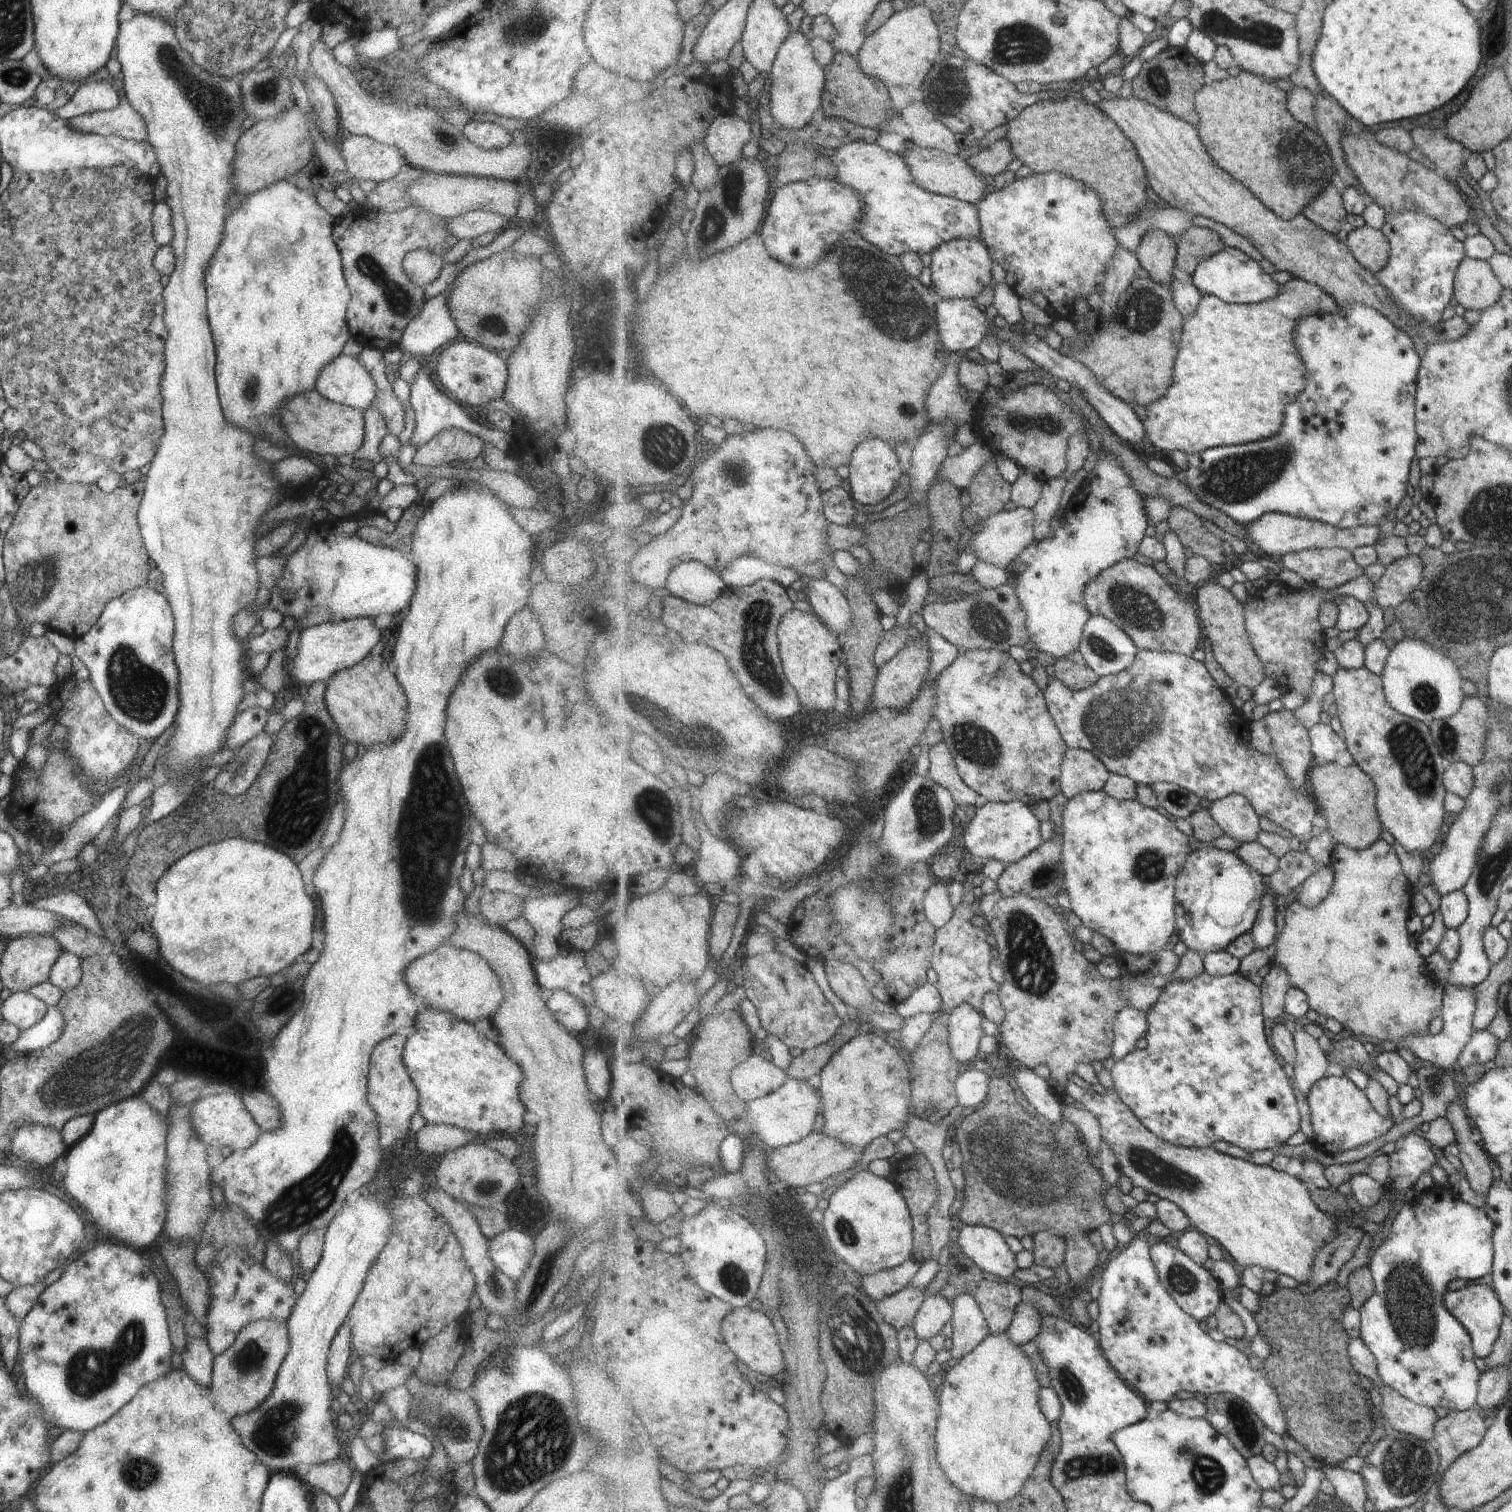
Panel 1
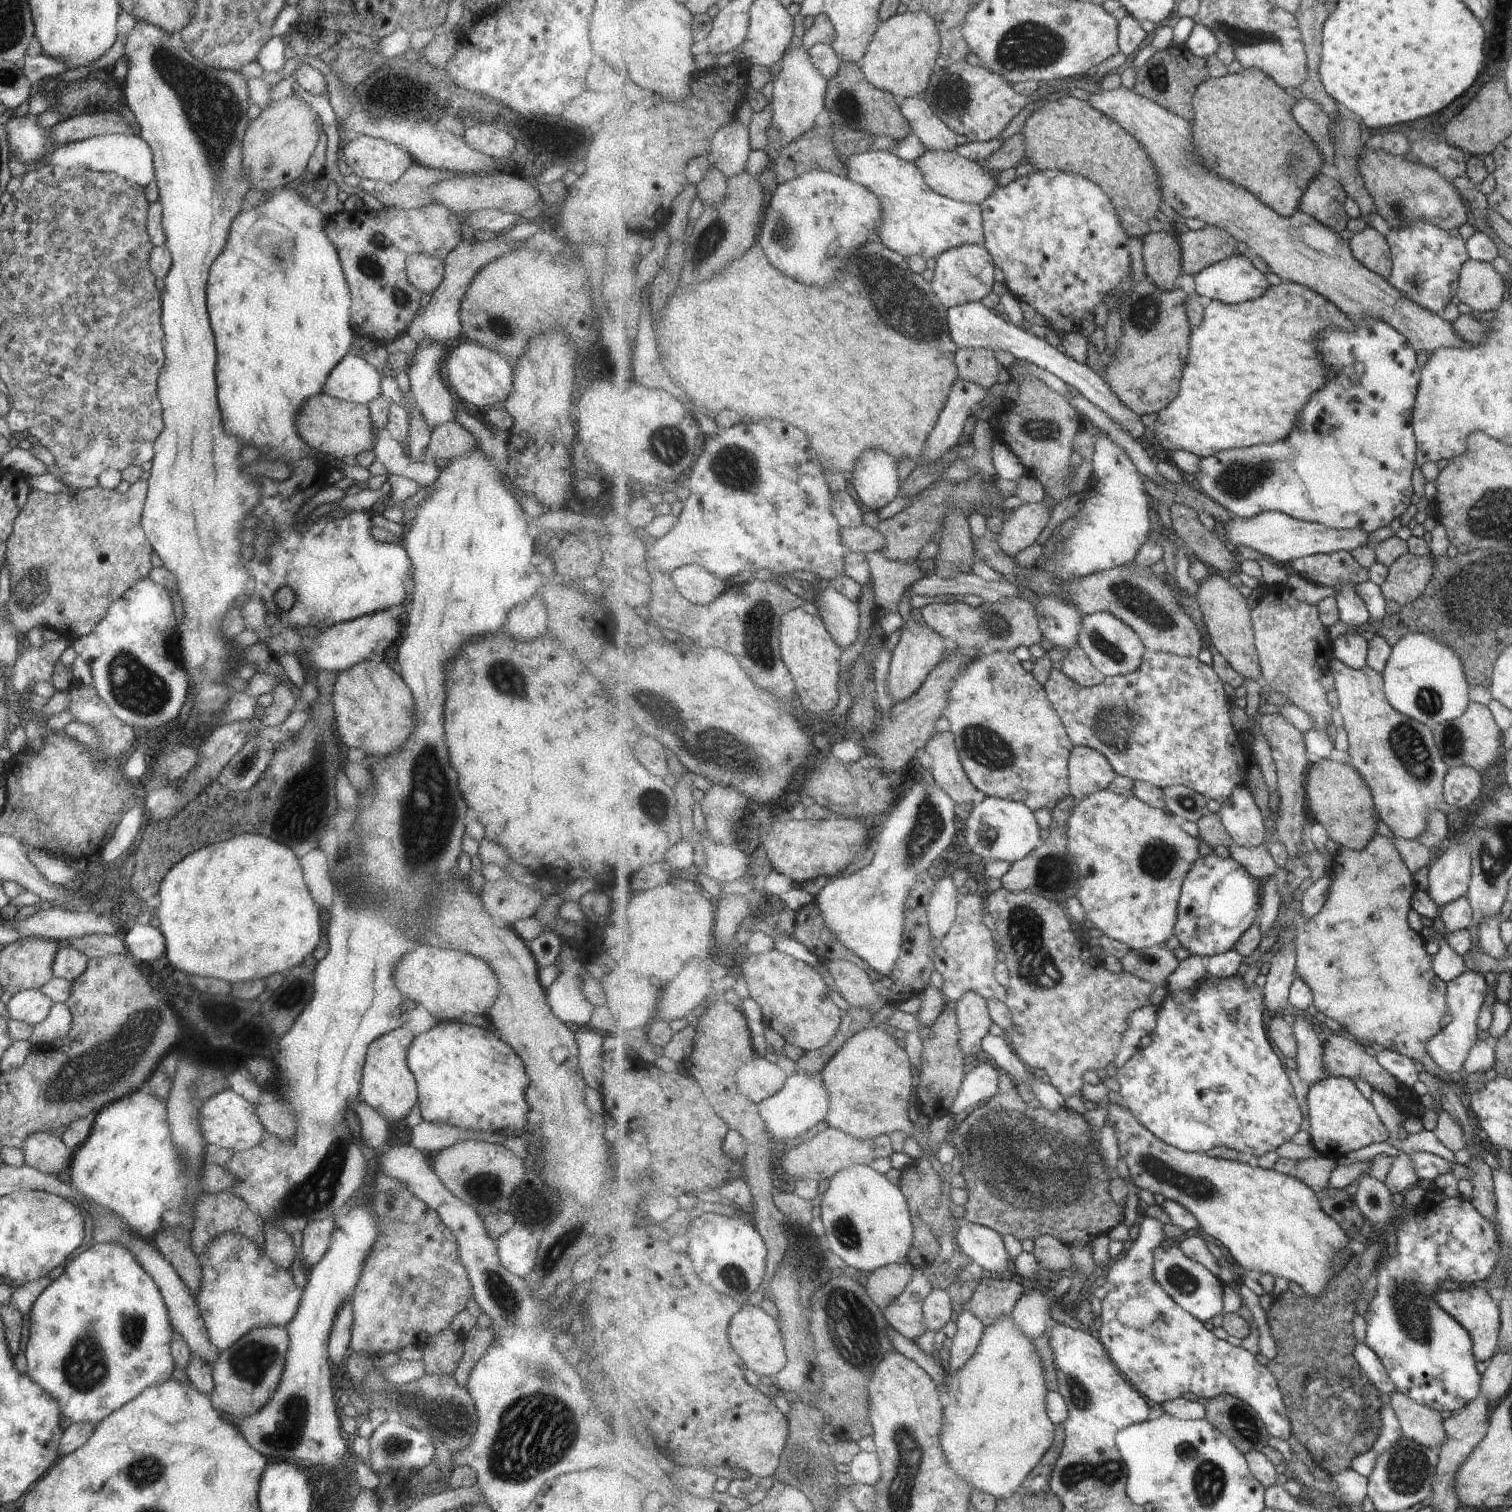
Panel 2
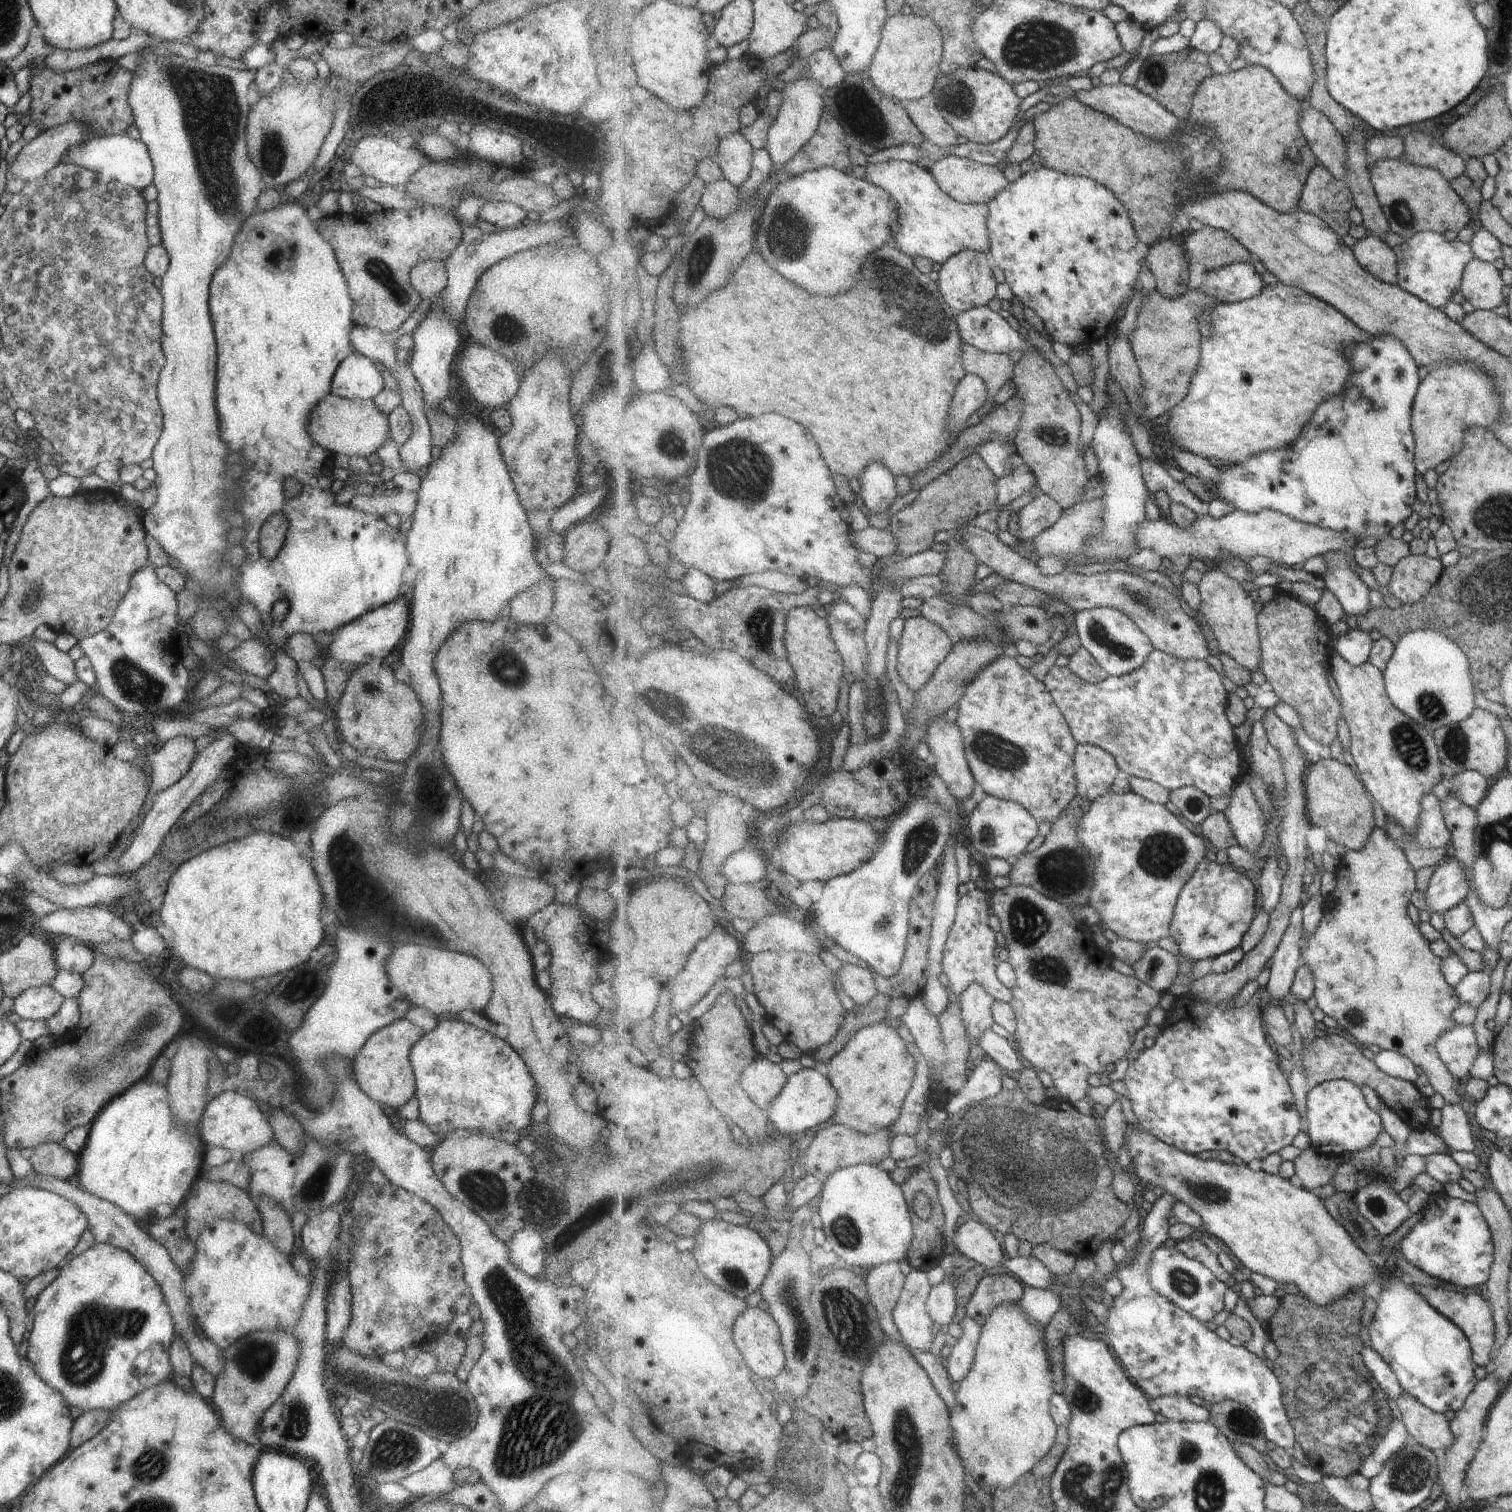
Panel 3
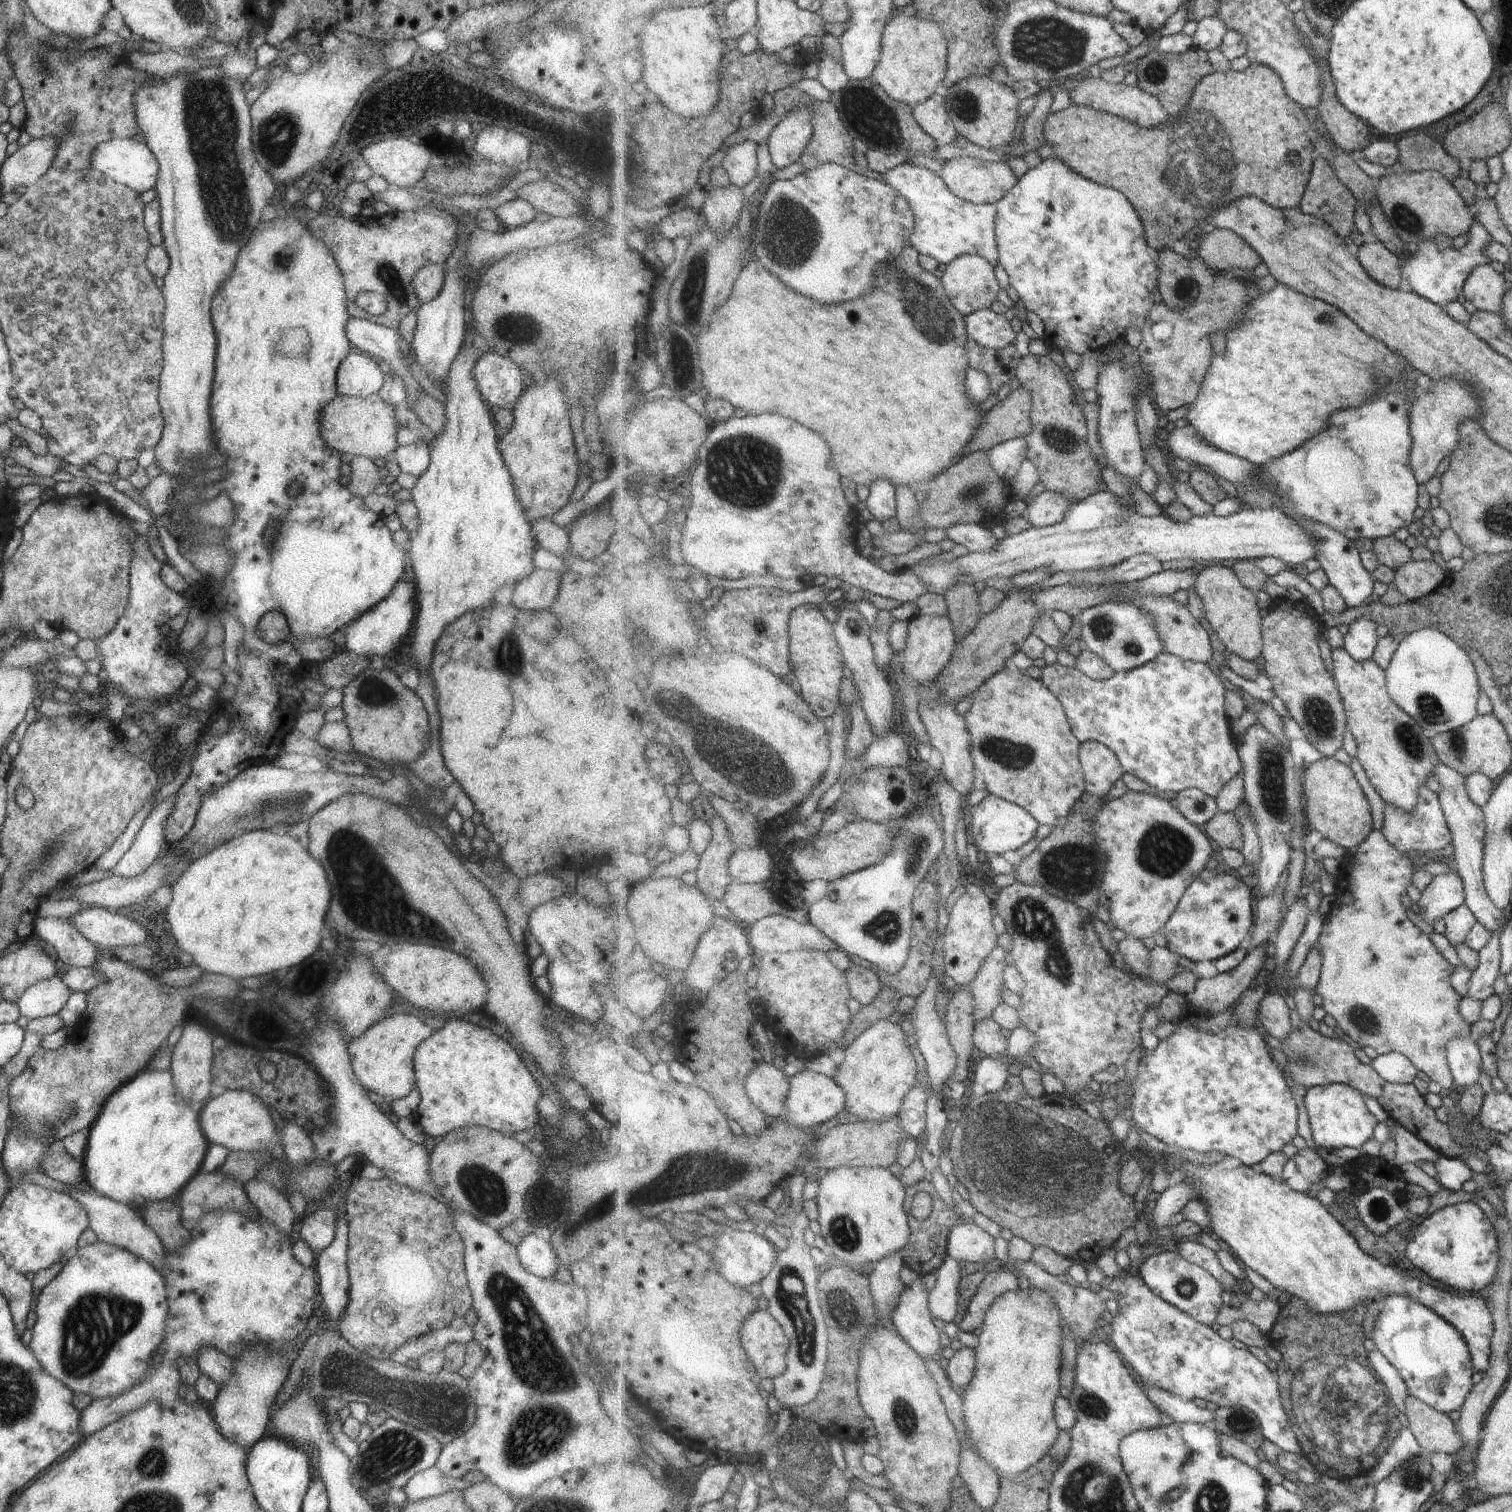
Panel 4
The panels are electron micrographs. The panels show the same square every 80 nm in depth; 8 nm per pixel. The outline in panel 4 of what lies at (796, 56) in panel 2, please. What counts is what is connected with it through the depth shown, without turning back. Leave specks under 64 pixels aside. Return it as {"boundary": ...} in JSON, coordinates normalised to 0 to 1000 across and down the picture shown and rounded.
{"boundary":[[[537,68],[535,71],[524,73],[519,79],[517,79],[511,89],[509,91],[507,95],[513,108],[513,112],[521,111],[526,108],[533,101],[538,90],[537,82],[538,72]]]}

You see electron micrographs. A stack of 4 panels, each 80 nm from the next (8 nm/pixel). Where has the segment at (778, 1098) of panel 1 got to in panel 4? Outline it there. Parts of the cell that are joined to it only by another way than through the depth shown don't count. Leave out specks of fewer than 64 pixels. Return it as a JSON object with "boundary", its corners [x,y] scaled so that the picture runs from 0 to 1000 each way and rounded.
{"boundary":[[[533,707],[530,710],[522,713],[522,723],[520,728],[521,737],[519,740],[524,745],[530,746],[540,745],[544,742],[551,741],[554,737],[558,735],[560,731],[560,724],[555,716],[547,711]]]}

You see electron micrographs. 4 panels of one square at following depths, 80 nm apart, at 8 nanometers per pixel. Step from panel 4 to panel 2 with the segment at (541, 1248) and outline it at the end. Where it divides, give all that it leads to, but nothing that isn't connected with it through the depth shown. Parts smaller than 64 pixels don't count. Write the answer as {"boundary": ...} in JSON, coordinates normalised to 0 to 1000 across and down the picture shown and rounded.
{"boundary":[[[341,809],[328,820],[328,827],[331,837],[343,845],[349,844],[354,837],[356,818]]]}

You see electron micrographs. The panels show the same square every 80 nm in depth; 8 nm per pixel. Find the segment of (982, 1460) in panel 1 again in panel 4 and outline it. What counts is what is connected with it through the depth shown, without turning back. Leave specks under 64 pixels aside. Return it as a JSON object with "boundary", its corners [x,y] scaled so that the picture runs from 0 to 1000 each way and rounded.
{"boundary":[[[683,851],[683,854],[673,853],[671,854],[667,854],[663,856],[654,866],[653,870],[651,871],[651,876],[649,878],[649,882],[647,883],[647,889],[646,892],[646,909],[644,914],[637,919],[636,921],[638,925],[639,930],[639,950],[636,951],[639,952],[641,956],[642,954],[647,958],[647,962],[660,974],[660,977],[669,978],[672,975],[676,974],[677,972],[681,972],[682,969],[686,968],[693,960],[696,956],[700,953],[701,944],[698,938],[698,928],[702,923],[702,907],[702,907],[702,886],[704,884],[703,878],[703,870],[701,868],[698,860],[693,854],[687,853]]]}

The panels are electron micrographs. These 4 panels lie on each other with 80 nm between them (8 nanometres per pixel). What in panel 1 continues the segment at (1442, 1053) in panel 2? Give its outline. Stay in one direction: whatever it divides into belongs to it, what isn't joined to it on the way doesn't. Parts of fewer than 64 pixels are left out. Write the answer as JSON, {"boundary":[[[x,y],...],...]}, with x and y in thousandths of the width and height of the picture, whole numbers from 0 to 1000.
{"boundary":[[[956,651],[956,656],[954,656],[954,665],[953,672],[954,679],[952,684],[932,684],[929,687],[930,694],[935,698],[942,702],[958,708],[962,709],[962,700],[965,698],[966,693],[969,692],[969,689],[973,685],[973,673],[976,669],[976,653],[966,652],[966,651]]]}

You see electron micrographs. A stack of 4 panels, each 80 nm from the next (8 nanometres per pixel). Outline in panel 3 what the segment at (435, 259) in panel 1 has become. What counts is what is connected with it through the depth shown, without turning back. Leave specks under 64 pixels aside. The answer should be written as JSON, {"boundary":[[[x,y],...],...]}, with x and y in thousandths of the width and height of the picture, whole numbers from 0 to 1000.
{"boundary":[[[286,171],[279,172],[272,177],[271,187],[277,194],[278,198],[288,196],[295,187],[295,179],[294,173]]]}

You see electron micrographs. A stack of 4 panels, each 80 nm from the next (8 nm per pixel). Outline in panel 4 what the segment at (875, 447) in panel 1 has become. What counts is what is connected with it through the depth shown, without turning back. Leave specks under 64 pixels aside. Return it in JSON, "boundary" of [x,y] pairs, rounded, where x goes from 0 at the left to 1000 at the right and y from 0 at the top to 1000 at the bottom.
{"boundary":[[[582,316],[580,317],[575,322],[575,322],[575,328],[573,331],[573,333],[574,337],[577,339],[579,343],[579,346],[582,346],[588,343],[590,343],[594,339],[594,331],[592,331],[592,321],[588,317]]]}

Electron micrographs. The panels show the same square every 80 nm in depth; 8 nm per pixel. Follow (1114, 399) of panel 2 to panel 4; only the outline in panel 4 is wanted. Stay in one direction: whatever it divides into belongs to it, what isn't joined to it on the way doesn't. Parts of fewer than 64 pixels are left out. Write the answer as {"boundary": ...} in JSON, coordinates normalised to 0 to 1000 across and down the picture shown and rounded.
{"boundary":[[[649,204],[640,208],[639,218],[642,224],[655,231],[664,231],[673,224],[669,213],[655,204]]]}

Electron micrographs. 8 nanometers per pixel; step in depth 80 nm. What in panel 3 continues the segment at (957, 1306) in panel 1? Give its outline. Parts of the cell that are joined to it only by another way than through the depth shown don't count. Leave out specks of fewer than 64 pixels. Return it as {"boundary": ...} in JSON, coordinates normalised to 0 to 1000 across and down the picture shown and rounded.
{"boundary":[[[637,872],[635,876],[637,883],[633,889],[629,892],[627,897],[627,908],[632,916],[637,914],[638,911],[642,907],[646,899],[646,892],[648,887],[649,877],[644,872]]]}

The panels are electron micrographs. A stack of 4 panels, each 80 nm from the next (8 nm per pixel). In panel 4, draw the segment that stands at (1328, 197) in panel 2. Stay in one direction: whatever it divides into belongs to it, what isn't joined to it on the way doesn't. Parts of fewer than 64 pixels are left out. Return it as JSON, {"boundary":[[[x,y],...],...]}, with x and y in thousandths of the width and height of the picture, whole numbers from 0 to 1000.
{"boundary":[[[874,103],[870,106],[870,111],[868,112],[867,122],[864,124],[861,135],[859,139],[865,142],[877,146],[882,153],[886,156],[894,156],[895,151],[897,150],[896,140],[899,138],[897,130],[890,124],[890,122],[884,116],[882,109]]]}

